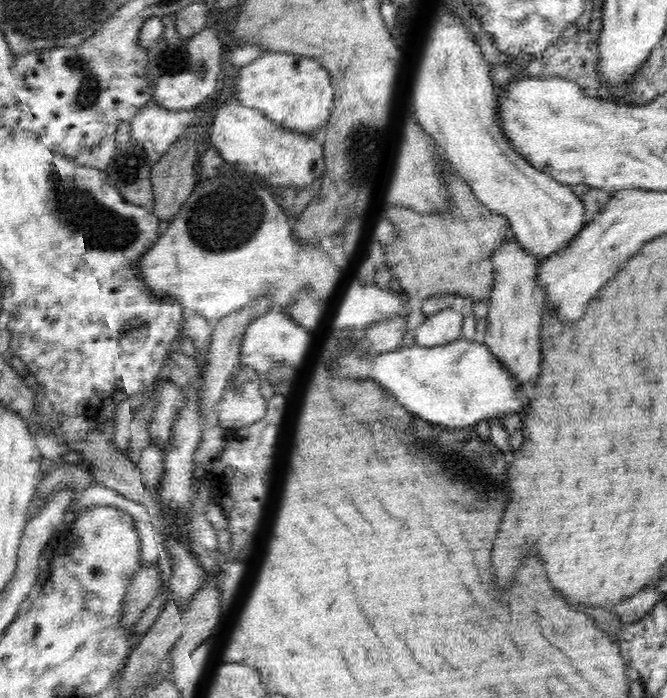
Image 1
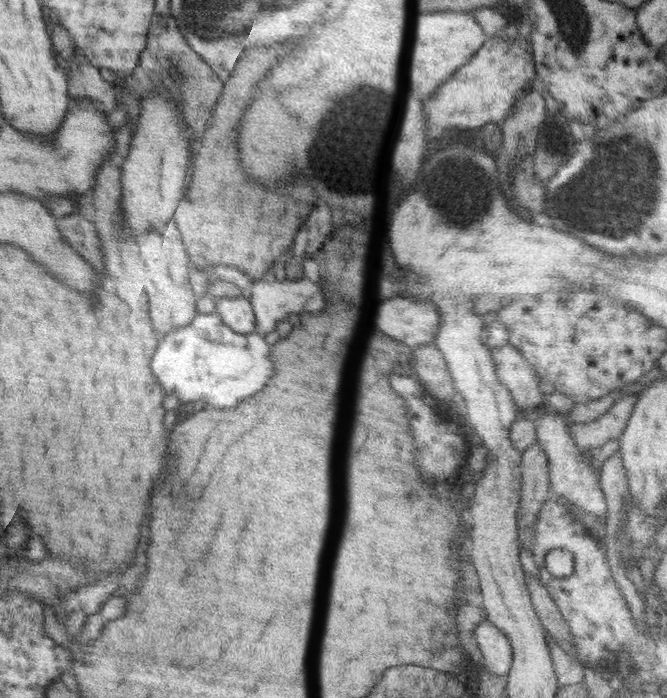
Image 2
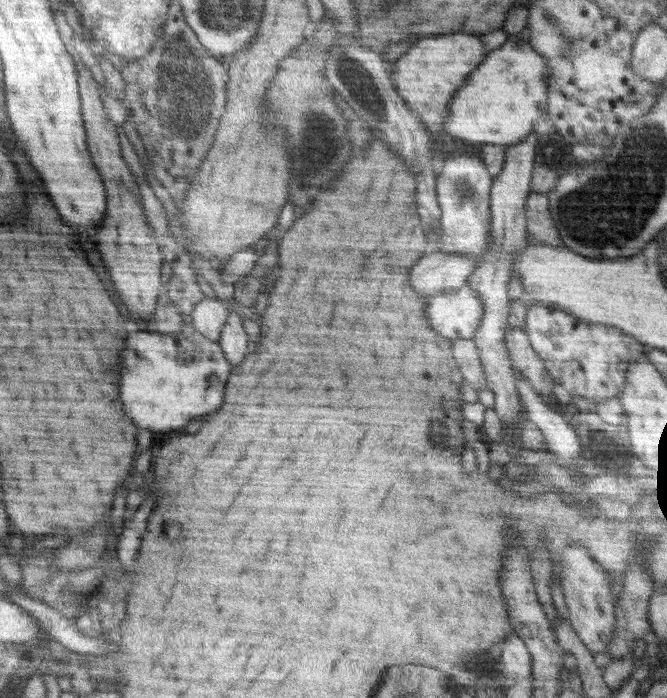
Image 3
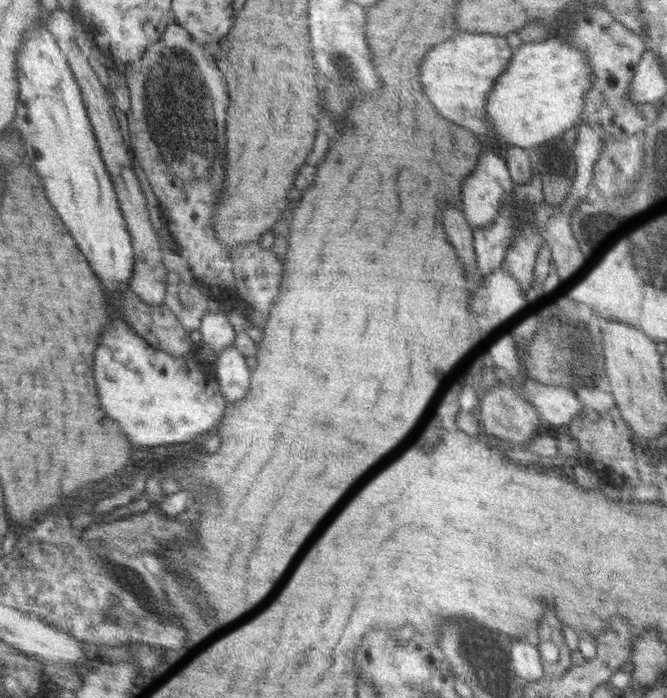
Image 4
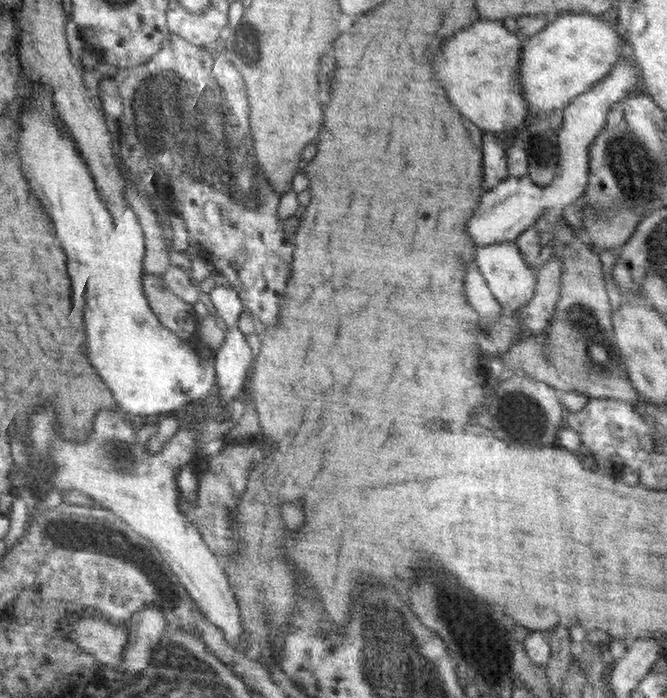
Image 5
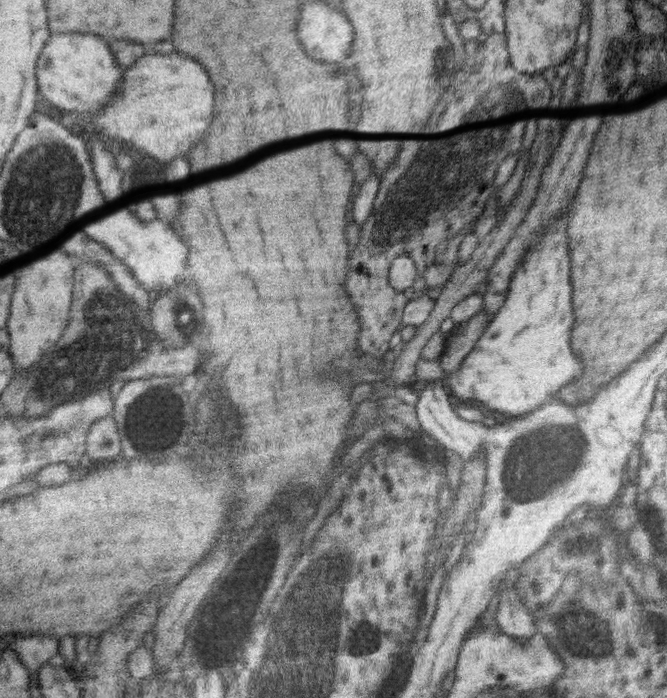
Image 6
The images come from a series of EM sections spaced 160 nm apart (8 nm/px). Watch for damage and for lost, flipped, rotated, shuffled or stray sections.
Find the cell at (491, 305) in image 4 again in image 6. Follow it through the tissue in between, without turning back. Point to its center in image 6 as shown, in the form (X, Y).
(48, 202)

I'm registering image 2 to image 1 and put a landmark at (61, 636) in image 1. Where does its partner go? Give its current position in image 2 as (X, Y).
(597, 614)

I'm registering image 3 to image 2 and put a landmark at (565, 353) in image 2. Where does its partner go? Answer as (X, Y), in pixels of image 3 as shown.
(564, 364)

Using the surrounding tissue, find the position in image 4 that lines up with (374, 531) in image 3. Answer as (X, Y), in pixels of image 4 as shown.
(365, 523)

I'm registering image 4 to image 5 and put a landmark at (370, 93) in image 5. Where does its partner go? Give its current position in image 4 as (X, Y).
(369, 104)

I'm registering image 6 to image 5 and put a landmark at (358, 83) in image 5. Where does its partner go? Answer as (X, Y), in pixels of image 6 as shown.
(317, 114)

